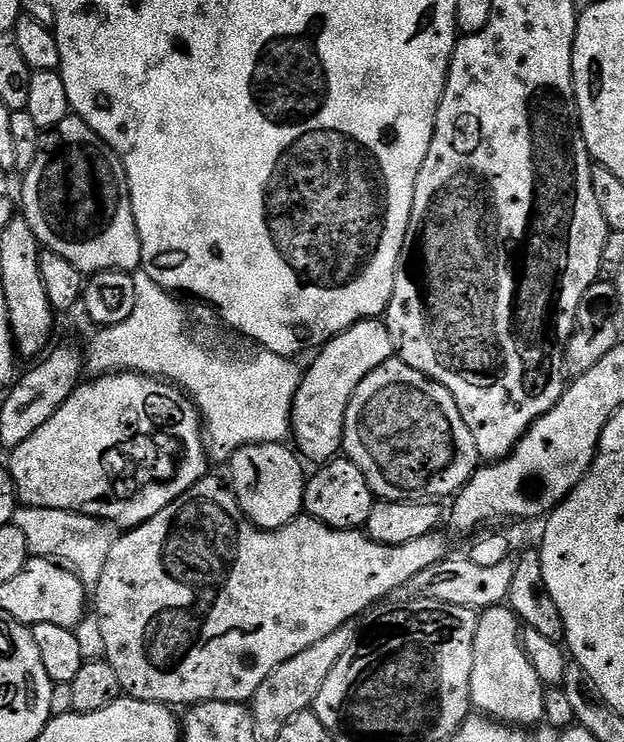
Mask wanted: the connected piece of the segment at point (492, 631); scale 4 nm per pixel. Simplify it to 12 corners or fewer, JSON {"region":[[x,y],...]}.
{"region":[[507,606],[476,622],[473,709],[539,725],[545,689]]}

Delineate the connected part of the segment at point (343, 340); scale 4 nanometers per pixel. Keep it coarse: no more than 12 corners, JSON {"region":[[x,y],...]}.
{"region":[[383,319],[319,349],[292,403],[305,461],[341,455],[354,390],[393,359]]}

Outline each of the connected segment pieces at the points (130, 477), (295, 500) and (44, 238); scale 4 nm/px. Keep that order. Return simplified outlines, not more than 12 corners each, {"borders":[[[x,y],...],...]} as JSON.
{"borders":[[[163,378],[81,383],[11,449],[21,505],[131,530],[209,475]],[[248,444],[230,461],[246,519],[273,532],[301,515],[301,457]],[[82,117],[40,137],[22,216],[85,274],[141,267],[126,170]]]}

